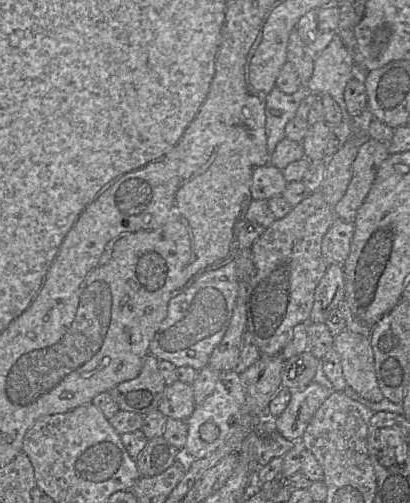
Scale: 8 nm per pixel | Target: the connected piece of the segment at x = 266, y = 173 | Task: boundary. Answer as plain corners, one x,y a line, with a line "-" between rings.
272,165
257,167
252,175
252,198
253,200
269,200
274,196
282,196
287,184
282,170

